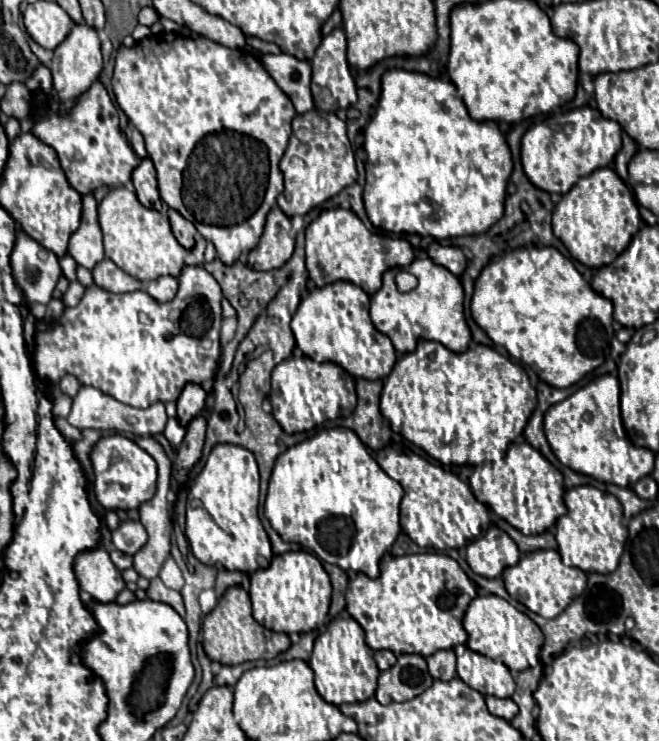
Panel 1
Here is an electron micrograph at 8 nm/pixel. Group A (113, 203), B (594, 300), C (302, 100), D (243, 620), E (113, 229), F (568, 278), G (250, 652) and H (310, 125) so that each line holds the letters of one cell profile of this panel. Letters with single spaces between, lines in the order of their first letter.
A E
B F
C
D G
H

